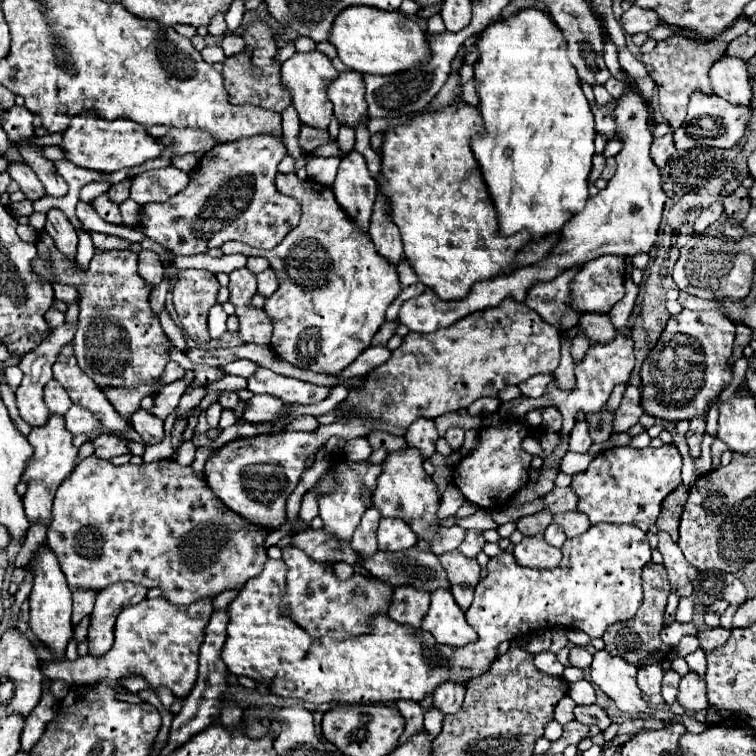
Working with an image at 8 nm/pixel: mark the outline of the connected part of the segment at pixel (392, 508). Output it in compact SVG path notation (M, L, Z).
M405 446L399 452L389 452L381 464L383 472L379 474L379 480L373 490L373 506L379 508L379 512L383 516L405 520L421 540L427 540L431 544L433 554L457 550L459 544L465 540L467 530L458 525L443 528L443 530L441 530L441 526L437 526L439 524L439 520L437 520L437 510L439 510L437 488L435 488L432 477L423 470L423 462L425 460L423 460L421 452L411 446Z

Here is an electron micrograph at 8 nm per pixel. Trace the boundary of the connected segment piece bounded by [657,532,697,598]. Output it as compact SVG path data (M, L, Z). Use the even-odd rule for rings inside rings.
M659 532L659 552L663 554L663 566L667 568L669 574L669 582L671 582L671 590L679 596L679 598L687 598L693 592L693 580L697 576L697 570L687 564L681 548L677 546L677 542L673 542L667 532Z

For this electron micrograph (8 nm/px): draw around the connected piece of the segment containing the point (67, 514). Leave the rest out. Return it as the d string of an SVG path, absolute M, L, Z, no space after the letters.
M89 456L57 488L51 514L47 544L59 556L71 590L103 590L113 582L129 580L145 588L161 588L165 600L175 606L189 606L203 598L219 596L225 590L241 588L249 578L259 576L267 560L263 544L269 532L247 524L243 516L235 516L207 488L205 476L197 474L193 466L181 466L177 460L115 466Z

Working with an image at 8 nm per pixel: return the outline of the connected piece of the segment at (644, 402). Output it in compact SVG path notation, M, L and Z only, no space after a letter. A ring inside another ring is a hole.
M683 308L667 320L659 344L655 344L641 366L641 408L645 414L665 422L691 420L705 416L707 406L731 384L733 380L733 354L735 324L721 312L693 312Z

